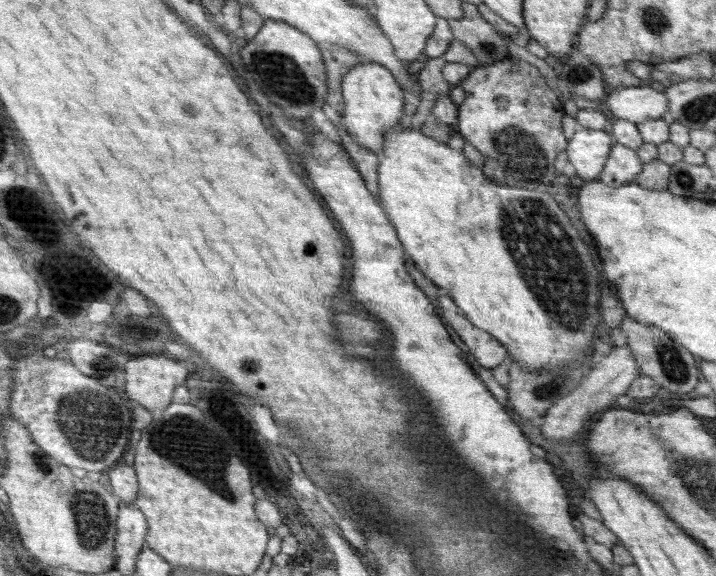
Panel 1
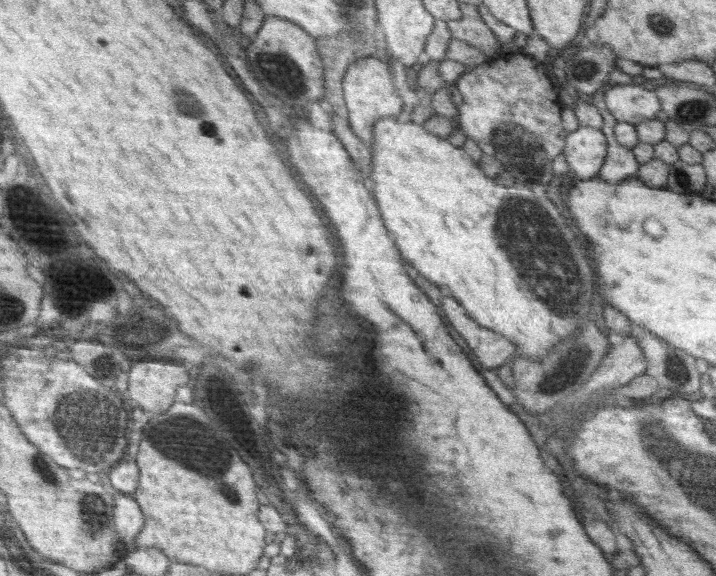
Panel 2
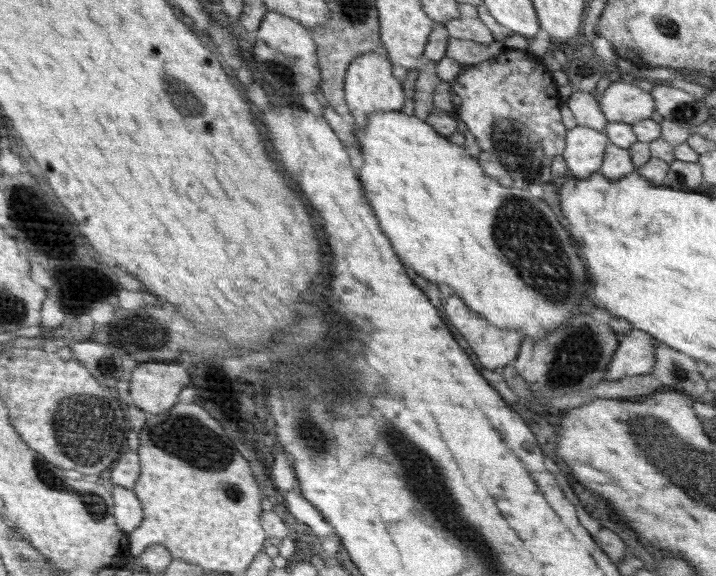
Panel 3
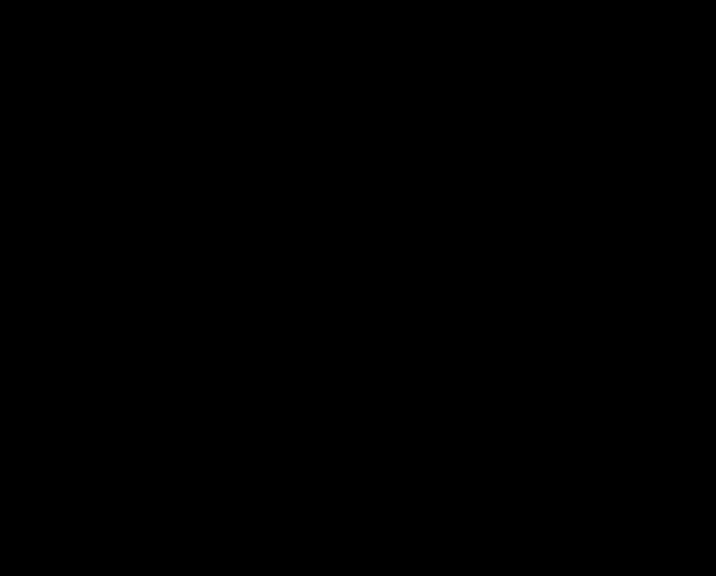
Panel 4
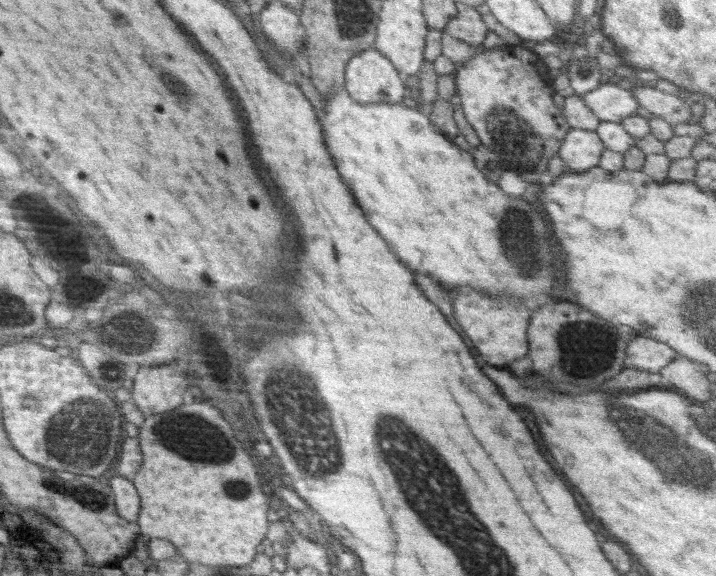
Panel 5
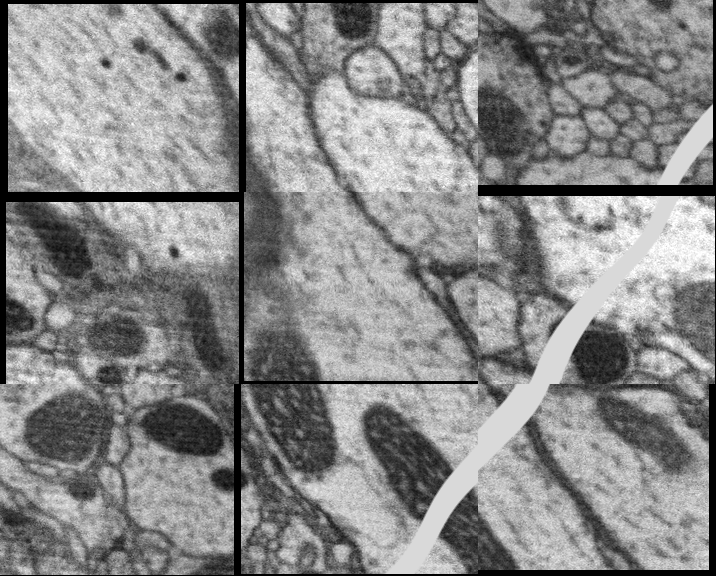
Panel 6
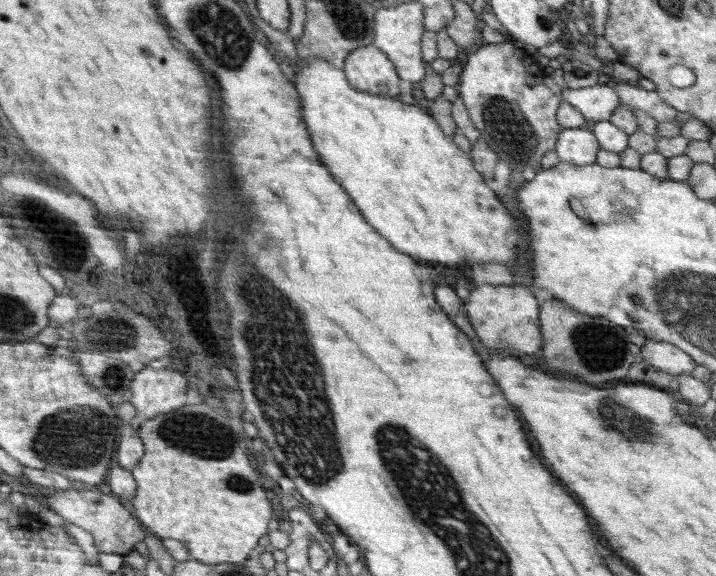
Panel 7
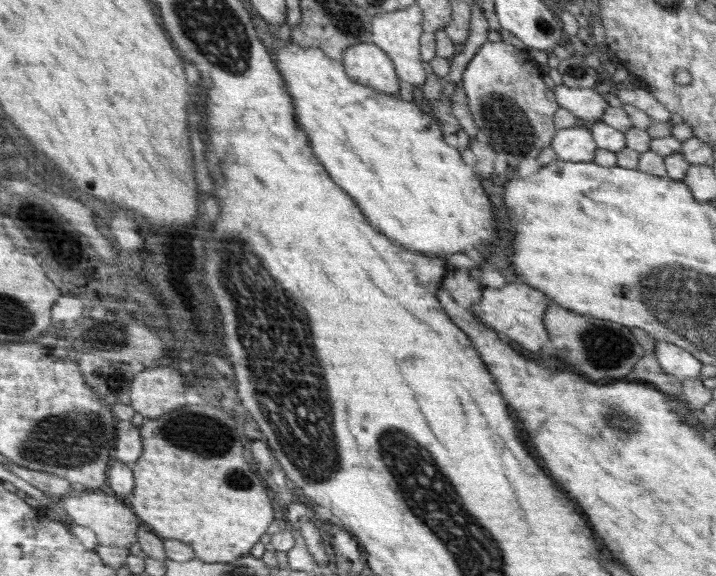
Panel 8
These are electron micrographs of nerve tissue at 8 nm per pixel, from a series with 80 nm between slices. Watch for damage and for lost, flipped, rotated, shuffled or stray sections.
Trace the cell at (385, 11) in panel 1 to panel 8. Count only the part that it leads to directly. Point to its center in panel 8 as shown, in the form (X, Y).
(399, 34)

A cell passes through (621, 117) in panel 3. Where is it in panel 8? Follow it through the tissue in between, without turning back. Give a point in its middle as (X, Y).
(587, 104)

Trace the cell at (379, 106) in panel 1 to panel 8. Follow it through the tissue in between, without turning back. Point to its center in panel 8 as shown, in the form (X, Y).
(367, 65)

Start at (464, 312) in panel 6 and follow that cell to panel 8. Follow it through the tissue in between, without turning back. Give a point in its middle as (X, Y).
(517, 312)

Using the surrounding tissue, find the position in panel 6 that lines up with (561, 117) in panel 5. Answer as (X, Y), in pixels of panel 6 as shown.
(549, 104)

